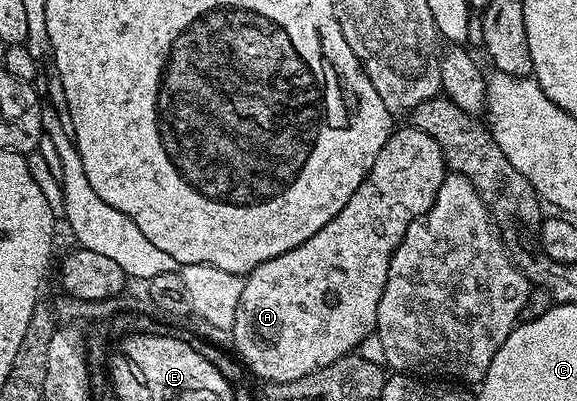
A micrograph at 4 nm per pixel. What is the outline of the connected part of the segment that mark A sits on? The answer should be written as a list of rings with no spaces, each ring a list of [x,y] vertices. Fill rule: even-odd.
[[[405,125],[388,137],[384,149],[376,153],[372,169],[360,181],[360,189],[348,197],[348,205],[324,225],[308,241],[296,245],[272,261],[264,261],[244,278],[244,293],[240,293],[240,305],[236,305],[236,321],[232,328],[237,358],[251,376],[259,375],[266,383],[296,381],[296,377],[308,377],[332,361],[357,352],[358,346],[369,335],[375,334],[378,325],[380,297],[388,279],[392,253],[397,249],[408,225],[416,221],[436,201],[436,193],[448,174],[446,159],[440,145],[419,127]]]

